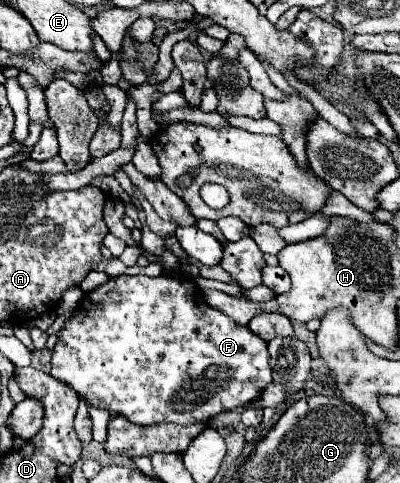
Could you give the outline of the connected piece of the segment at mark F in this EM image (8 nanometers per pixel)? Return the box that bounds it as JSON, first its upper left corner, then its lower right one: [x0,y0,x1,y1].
[51,275,273,457]

